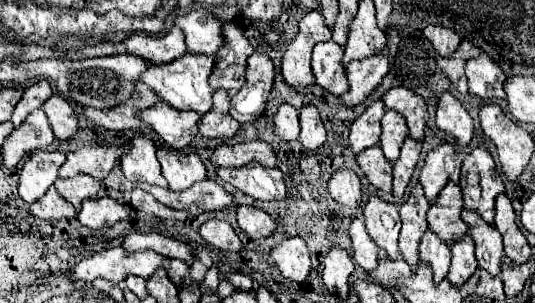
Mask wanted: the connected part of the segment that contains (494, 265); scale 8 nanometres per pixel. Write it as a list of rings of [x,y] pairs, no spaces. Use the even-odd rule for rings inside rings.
[[[462,212],[462,220],[470,226],[468,234],[474,238],[476,244],[476,258],[478,266],[488,270],[492,276],[500,274],[500,260],[502,260],[502,240],[496,226],[488,224],[486,220],[480,220],[476,212]]]

